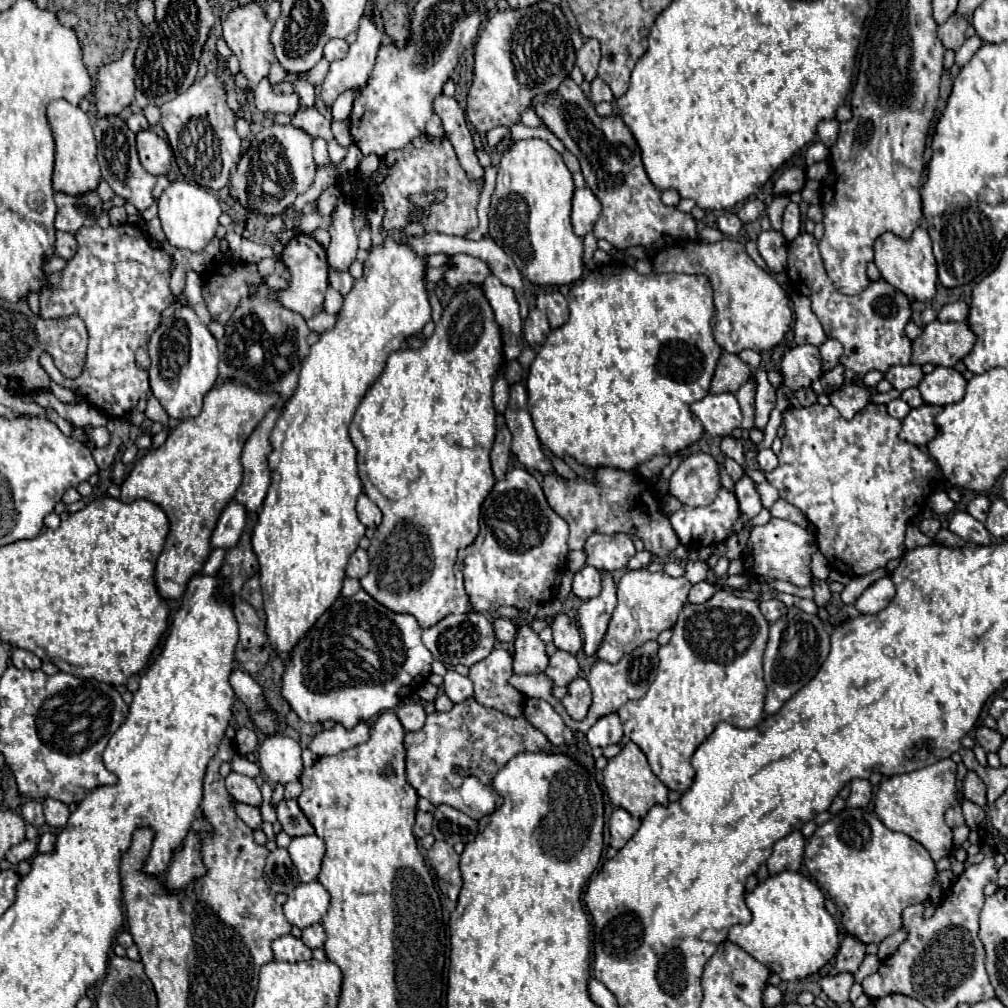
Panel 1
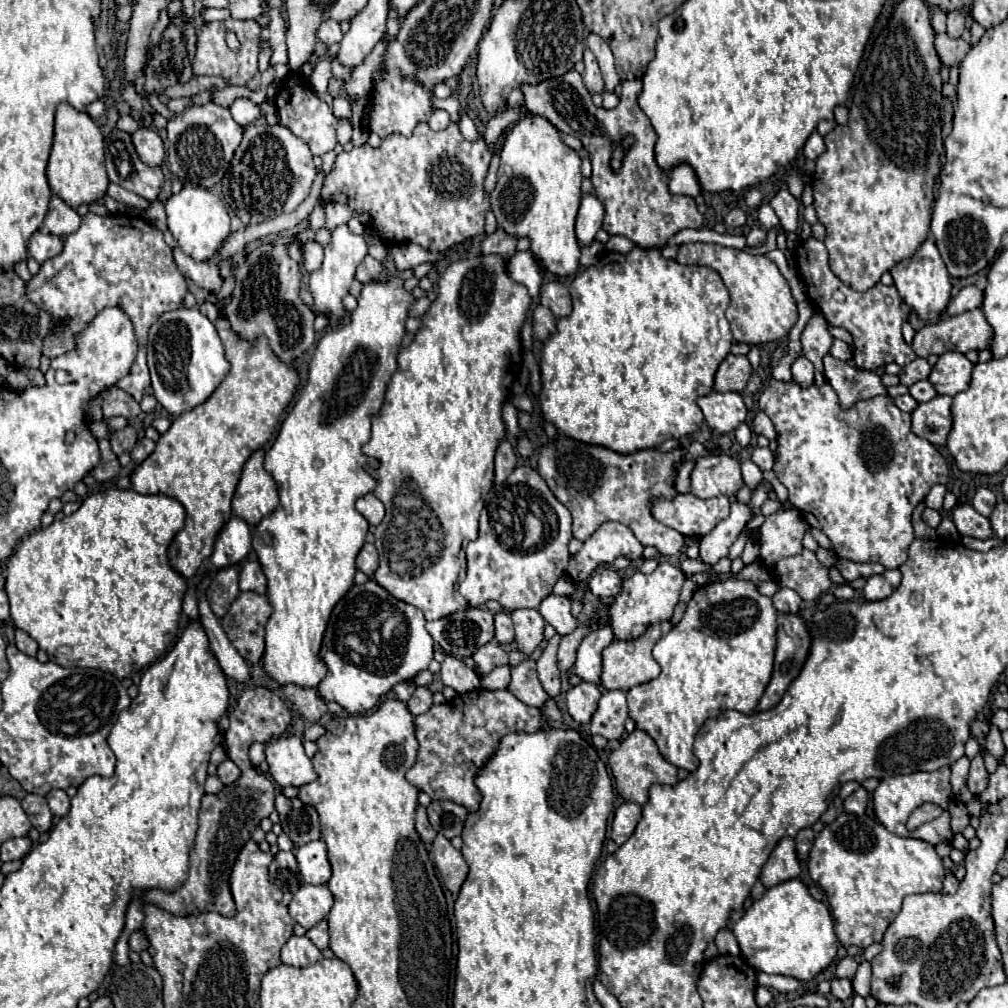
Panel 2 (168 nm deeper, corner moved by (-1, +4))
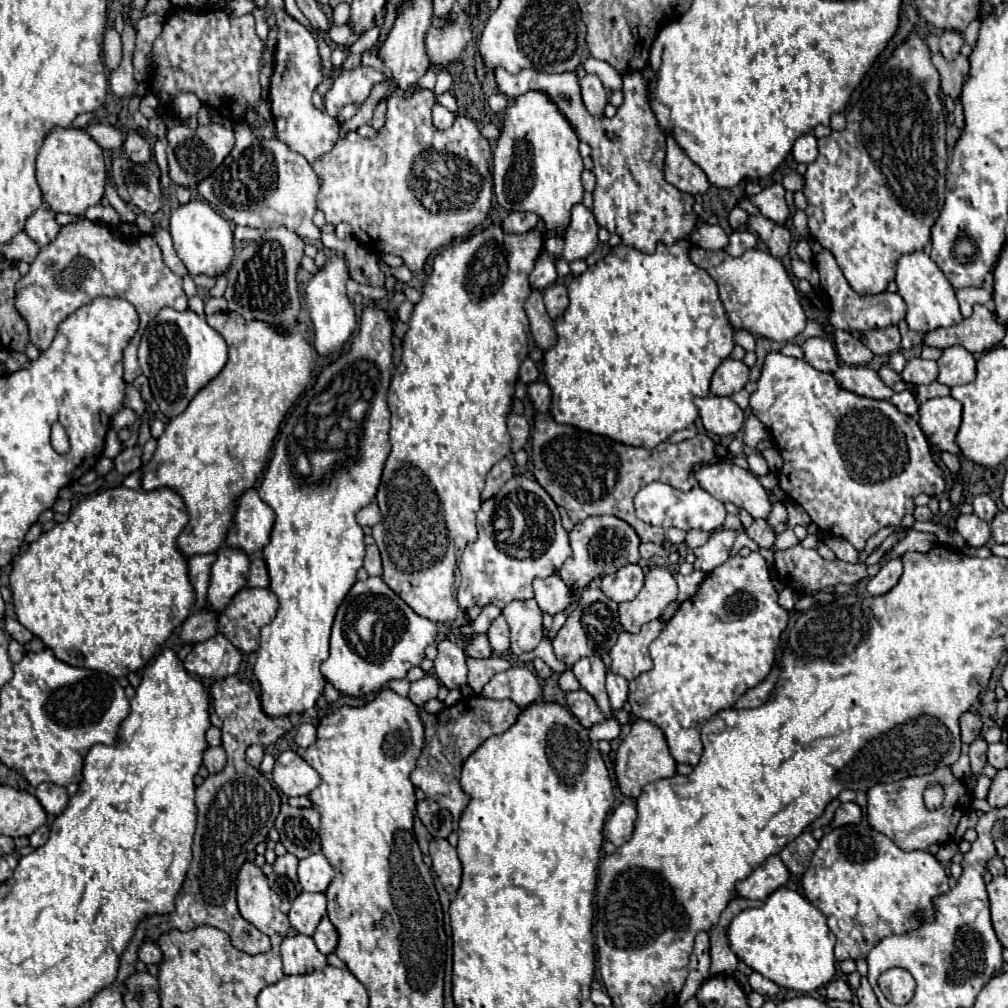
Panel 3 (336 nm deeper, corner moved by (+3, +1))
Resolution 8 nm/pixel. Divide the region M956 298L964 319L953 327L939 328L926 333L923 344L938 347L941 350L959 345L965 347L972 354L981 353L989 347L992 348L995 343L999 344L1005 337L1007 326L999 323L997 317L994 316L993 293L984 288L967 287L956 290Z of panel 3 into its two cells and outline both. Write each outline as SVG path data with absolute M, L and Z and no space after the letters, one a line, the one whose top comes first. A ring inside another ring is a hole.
M967 287L956 290L956 298L963 318L969 318L972 315L975 304L993 306L993 293L984 288Z
M975 304L972 315L953 327L939 328L924 336L925 345L944 350L954 345L965 347L967 351L981 353L999 344L1005 337L1007 326L999 323L994 316L993 306Z

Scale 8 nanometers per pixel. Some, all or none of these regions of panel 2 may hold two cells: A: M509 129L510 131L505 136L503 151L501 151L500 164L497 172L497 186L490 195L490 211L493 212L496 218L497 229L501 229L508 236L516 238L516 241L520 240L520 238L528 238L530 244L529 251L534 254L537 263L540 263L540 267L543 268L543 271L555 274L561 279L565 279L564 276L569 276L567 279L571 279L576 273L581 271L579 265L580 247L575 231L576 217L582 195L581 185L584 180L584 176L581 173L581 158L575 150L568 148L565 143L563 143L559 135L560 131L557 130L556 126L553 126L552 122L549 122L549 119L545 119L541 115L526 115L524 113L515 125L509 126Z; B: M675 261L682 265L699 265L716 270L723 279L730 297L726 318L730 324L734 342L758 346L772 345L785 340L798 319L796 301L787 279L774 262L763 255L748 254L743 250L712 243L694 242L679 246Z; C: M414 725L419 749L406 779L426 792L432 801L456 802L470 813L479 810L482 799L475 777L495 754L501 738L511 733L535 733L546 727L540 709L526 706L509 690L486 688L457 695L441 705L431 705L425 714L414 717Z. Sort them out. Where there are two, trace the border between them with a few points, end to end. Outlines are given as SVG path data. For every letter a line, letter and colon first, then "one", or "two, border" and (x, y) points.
A: one
B: one
C: one

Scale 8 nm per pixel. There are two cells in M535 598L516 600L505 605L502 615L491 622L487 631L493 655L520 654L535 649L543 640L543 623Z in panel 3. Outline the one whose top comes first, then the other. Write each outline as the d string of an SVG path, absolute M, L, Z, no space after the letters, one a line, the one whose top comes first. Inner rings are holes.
M535 598L516 600L505 605L502 615L509 625L510 652L520 654L535 649L543 640L543 623L539 604Z
M499 615L487 631L493 655L506 655L510 651L510 630L505 616Z

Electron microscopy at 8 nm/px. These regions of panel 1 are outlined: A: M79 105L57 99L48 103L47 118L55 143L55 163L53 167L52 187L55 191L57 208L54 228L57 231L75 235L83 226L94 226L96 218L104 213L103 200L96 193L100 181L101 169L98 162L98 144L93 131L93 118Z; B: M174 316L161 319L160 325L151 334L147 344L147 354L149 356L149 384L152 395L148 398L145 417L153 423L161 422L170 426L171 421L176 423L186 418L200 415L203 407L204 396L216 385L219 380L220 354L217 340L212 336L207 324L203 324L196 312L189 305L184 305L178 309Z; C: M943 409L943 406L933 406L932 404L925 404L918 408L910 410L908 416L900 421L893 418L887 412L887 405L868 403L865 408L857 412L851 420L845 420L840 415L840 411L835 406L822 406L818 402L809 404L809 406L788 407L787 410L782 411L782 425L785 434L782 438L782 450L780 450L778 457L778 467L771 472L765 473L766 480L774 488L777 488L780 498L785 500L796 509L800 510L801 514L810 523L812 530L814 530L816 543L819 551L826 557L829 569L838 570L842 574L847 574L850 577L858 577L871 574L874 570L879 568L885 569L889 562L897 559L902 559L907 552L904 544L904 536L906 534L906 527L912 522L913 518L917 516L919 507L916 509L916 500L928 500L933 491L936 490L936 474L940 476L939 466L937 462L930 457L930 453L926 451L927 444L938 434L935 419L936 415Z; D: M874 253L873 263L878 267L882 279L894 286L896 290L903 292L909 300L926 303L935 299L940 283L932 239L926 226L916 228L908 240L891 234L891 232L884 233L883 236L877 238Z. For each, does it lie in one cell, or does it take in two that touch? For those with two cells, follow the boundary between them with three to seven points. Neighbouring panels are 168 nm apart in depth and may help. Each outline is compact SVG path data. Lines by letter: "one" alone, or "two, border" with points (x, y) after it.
A: two, border (94, 191), (77, 195), (61, 192), (55, 193)
B: two, border (152, 395), (157, 399), (170, 421)
C: two, border (901, 421), (898, 435), (906, 441), (925, 448)
D: one

